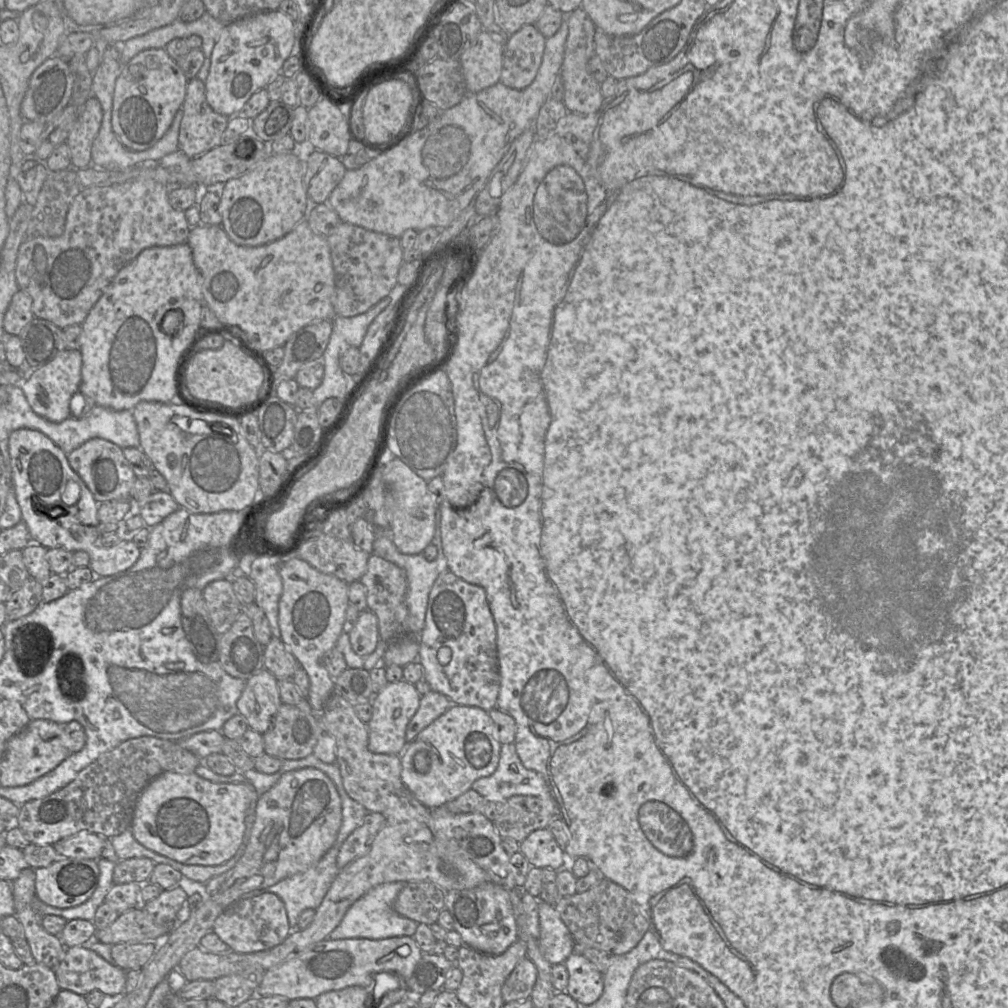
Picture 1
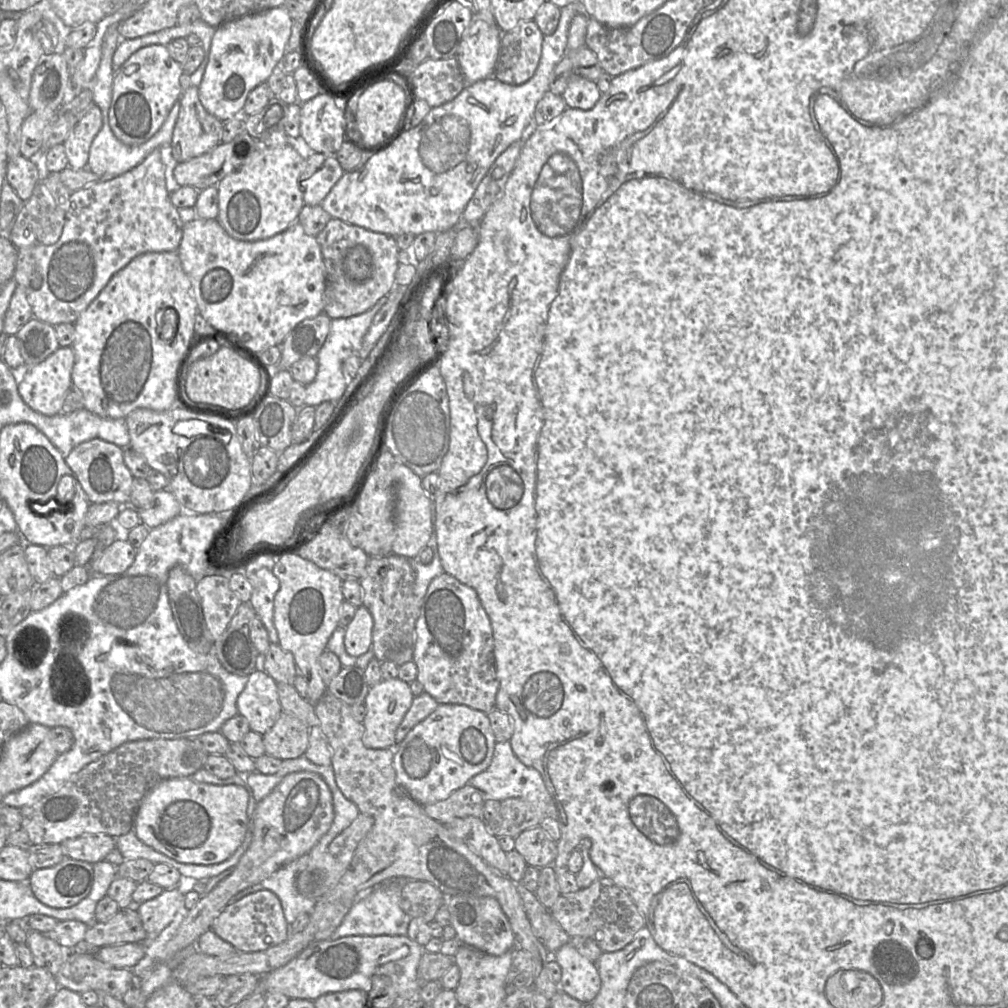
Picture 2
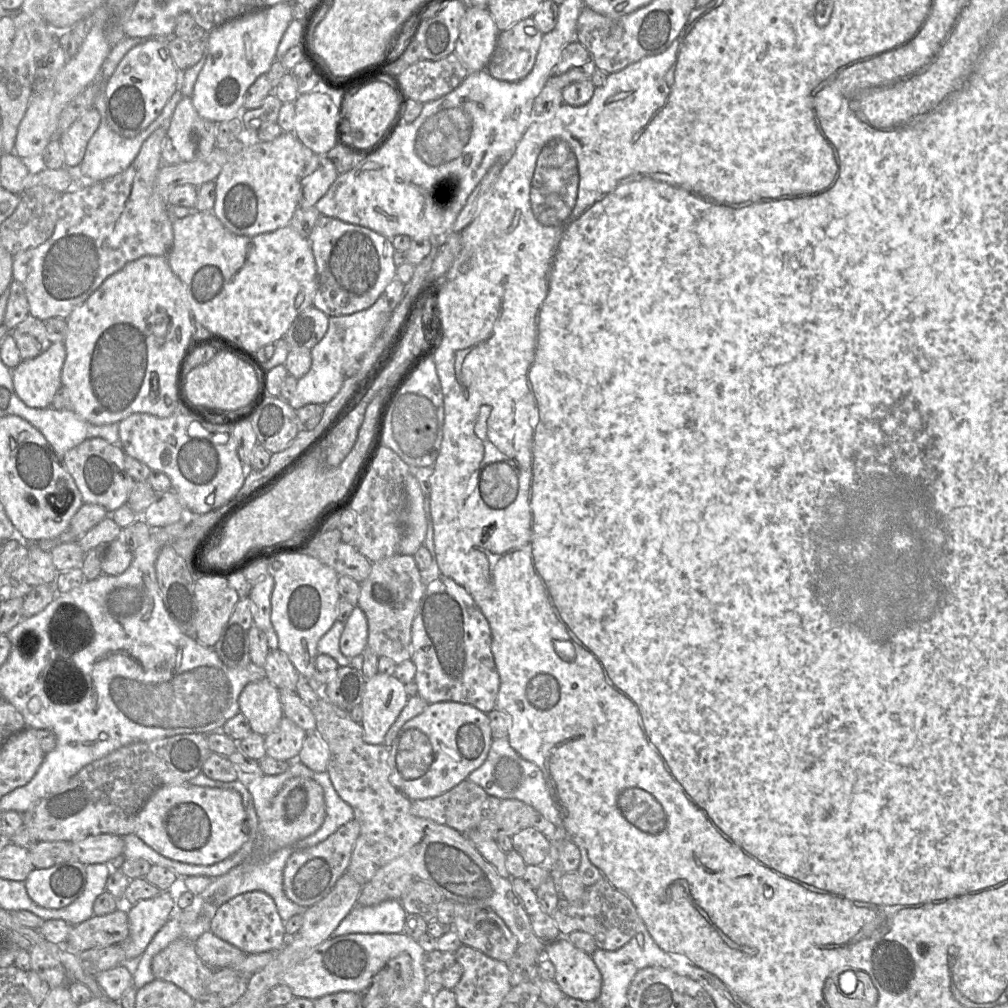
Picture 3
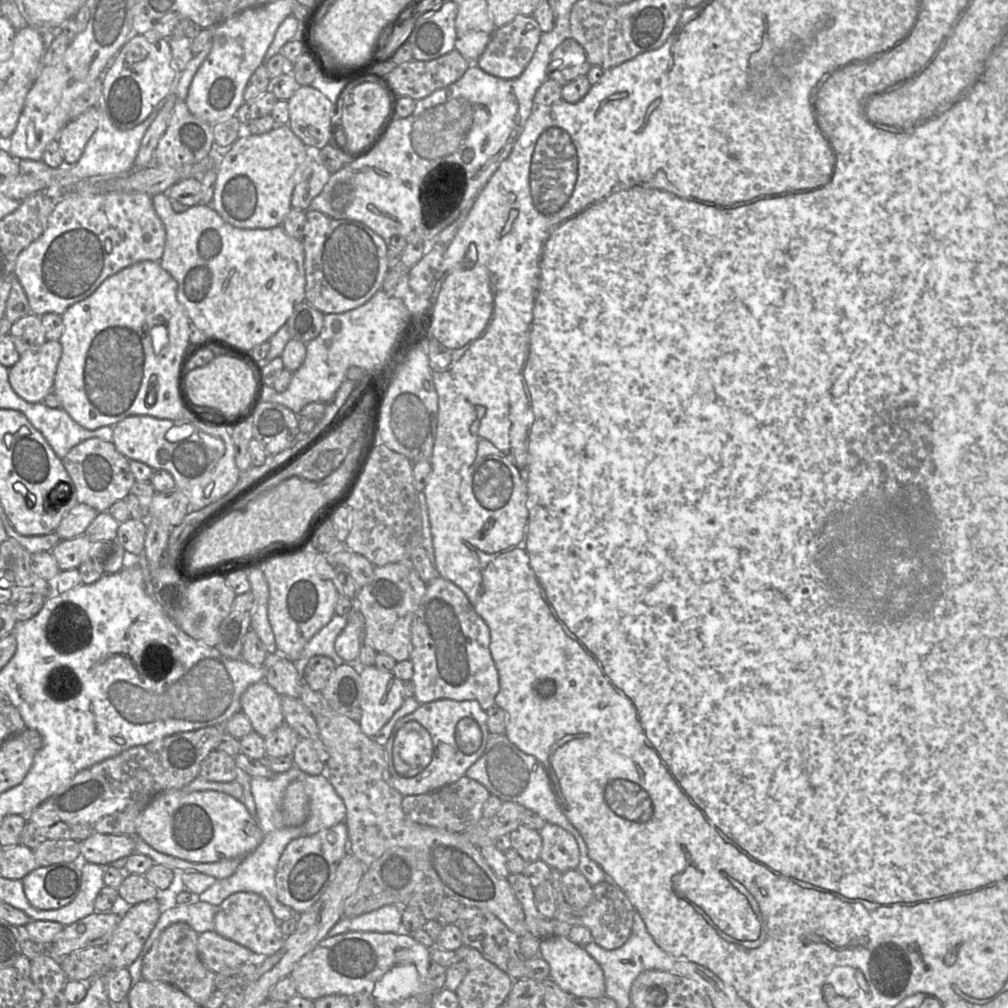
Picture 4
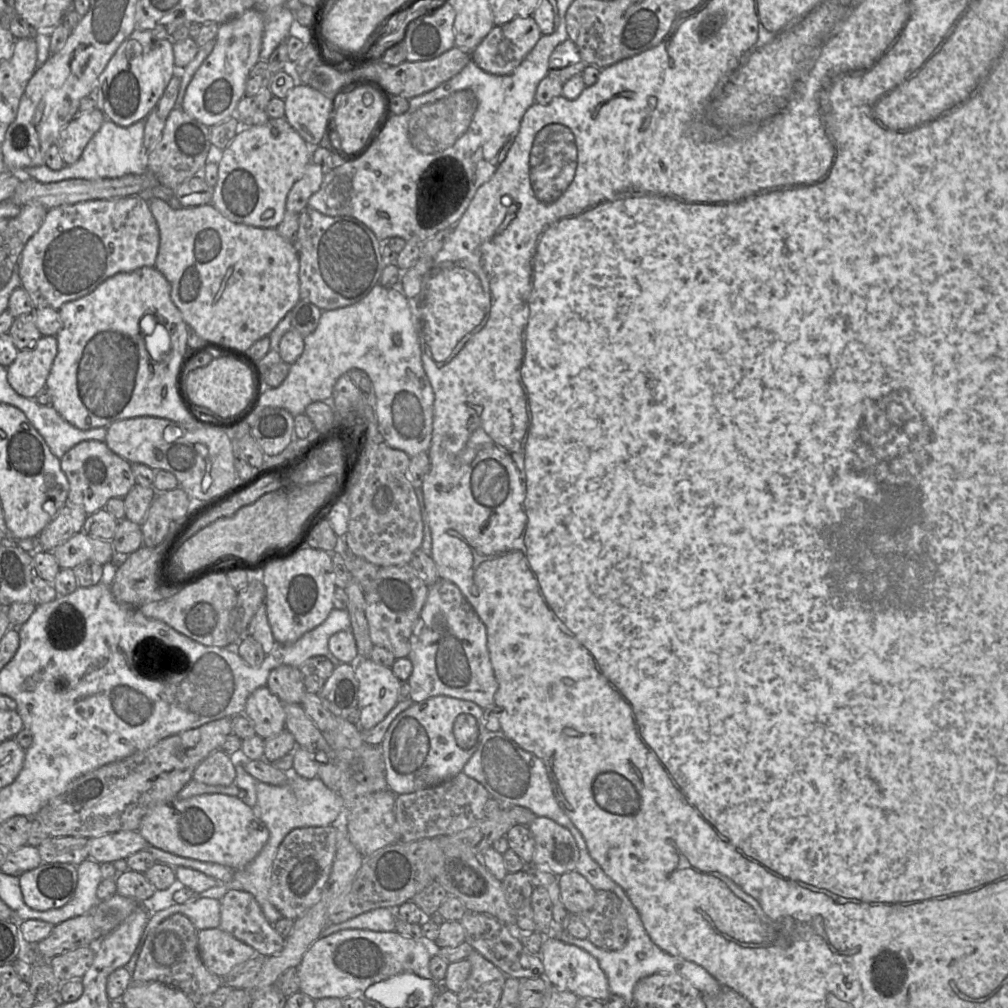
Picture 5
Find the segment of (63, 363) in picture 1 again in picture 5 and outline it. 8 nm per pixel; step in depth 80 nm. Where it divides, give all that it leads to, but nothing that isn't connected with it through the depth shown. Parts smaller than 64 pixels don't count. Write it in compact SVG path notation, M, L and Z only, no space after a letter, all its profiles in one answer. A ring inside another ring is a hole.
M42 335L32 348L18 351L14 362L7 367L7 379L19 395L33 399L46 387L57 347L55 336Z

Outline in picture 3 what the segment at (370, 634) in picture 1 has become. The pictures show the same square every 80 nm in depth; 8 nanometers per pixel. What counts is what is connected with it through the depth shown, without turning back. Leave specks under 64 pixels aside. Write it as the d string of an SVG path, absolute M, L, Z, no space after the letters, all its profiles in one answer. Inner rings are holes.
M357 605L354 607L348 620L345 622L341 634L339 647L347 658L361 655L367 647L368 623L365 613Z

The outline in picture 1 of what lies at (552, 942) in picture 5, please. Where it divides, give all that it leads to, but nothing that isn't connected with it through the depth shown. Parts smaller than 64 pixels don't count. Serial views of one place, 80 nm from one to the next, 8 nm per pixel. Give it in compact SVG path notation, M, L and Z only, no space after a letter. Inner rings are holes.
M573 952L564 962L569 982L566 993L579 1005L591 1005L602 995L603 974L581 952Z

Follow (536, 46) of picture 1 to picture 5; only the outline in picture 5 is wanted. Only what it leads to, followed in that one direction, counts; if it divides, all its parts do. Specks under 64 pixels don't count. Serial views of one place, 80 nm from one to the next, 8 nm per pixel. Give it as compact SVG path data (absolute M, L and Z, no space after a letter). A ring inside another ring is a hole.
M533 17L515 18L503 25L494 25L487 36L470 54L472 61L493 75L511 74L534 48L542 33Z

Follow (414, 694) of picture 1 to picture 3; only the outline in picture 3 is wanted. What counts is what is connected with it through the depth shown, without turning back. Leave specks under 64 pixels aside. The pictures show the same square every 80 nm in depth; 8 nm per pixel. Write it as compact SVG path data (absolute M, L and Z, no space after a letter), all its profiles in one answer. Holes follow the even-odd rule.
M377 673L366 680L361 701L363 739L368 744L382 744L384 737L407 703L405 684L395 675Z

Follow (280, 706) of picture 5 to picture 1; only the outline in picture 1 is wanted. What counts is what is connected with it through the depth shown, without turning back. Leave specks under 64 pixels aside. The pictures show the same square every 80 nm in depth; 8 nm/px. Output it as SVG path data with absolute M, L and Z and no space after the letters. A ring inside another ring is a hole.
M263 669L246 680L237 709L250 729L264 734L271 727L281 704L277 678Z

